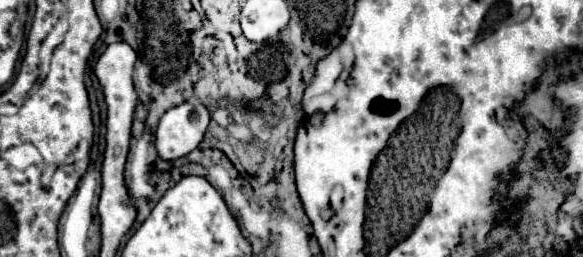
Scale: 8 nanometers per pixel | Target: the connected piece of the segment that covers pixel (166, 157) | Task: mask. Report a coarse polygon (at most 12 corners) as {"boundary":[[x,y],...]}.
{"boundary":[[201,103],[169,109],[155,147],[175,161],[199,147],[209,125]]}

